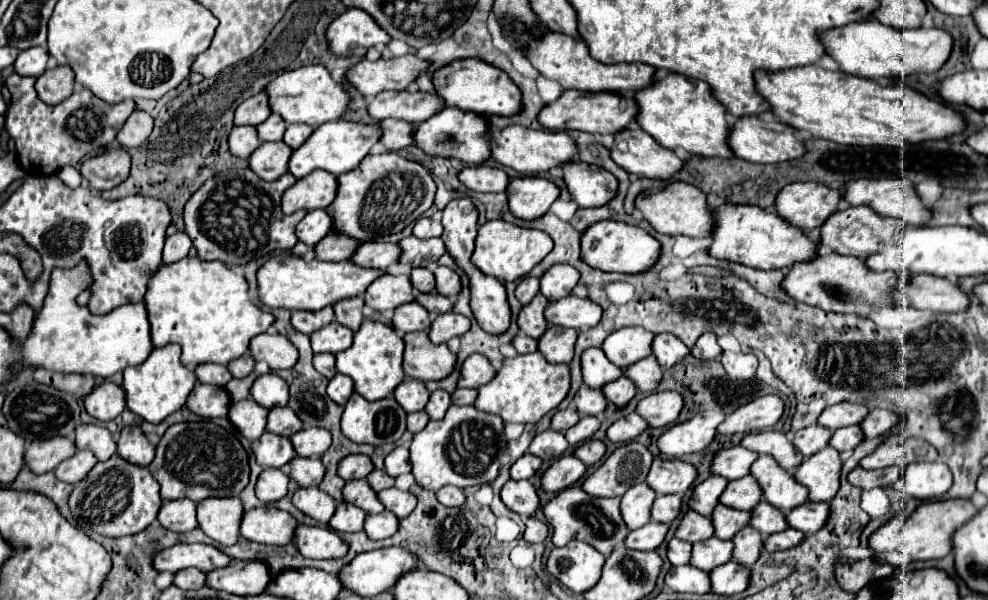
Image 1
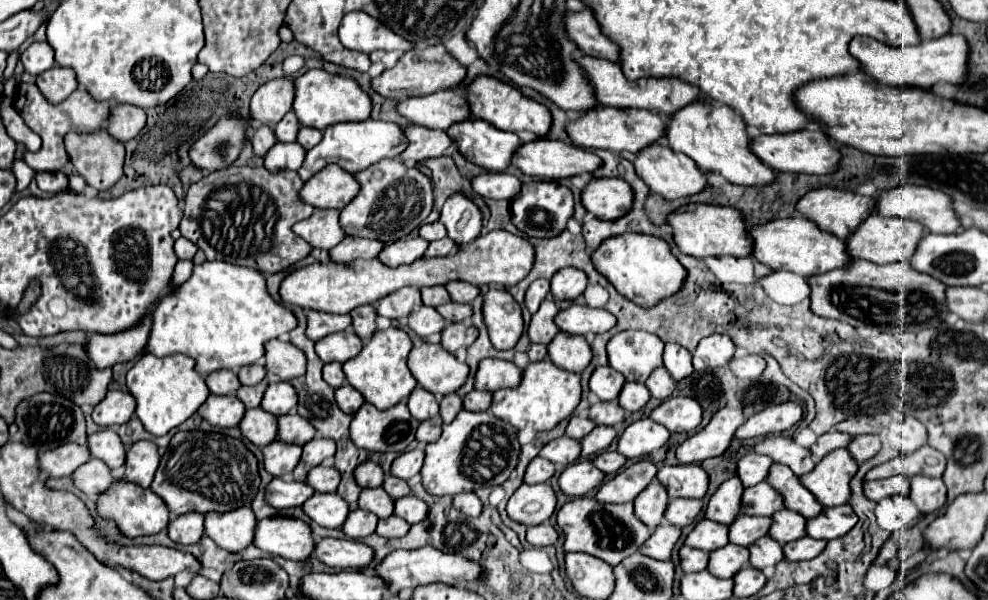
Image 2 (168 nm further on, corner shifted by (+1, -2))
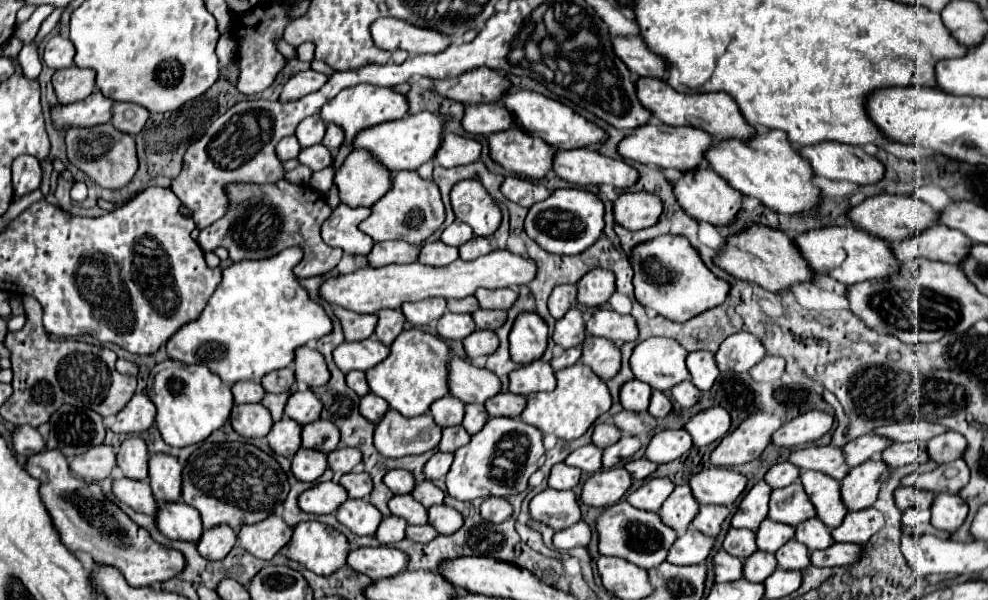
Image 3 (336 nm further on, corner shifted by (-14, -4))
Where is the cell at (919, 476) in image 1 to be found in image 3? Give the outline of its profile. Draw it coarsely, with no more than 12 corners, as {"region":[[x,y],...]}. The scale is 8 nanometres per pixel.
{"region":[[938,493],[932,525],[954,533],[968,505],[954,493]]}

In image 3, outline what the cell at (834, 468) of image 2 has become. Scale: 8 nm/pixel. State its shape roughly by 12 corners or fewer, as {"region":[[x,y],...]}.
{"region":[[880,459],[856,465],[842,479],[848,511],[870,507],[888,467]]}

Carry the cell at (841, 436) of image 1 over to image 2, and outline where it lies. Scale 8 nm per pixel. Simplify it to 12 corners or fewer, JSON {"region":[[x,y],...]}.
{"region":[[857,435],[847,449],[853,459],[875,457],[881,451],[879,435]]}

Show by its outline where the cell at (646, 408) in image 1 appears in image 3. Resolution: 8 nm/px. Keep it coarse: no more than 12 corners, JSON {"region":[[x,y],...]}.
{"region":[[722,407],[692,415],[684,429],[696,447],[722,439],[730,415]]}

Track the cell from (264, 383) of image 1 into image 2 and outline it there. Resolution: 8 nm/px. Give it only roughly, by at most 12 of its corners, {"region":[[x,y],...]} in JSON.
{"region":[[283,381],[267,387],[261,409],[279,417],[297,405],[297,391]]}

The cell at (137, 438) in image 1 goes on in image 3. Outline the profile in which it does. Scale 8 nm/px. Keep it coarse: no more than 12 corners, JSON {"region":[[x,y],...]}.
{"region":[[156,453],[148,461],[148,479],[158,503],[180,499],[182,465]]}

